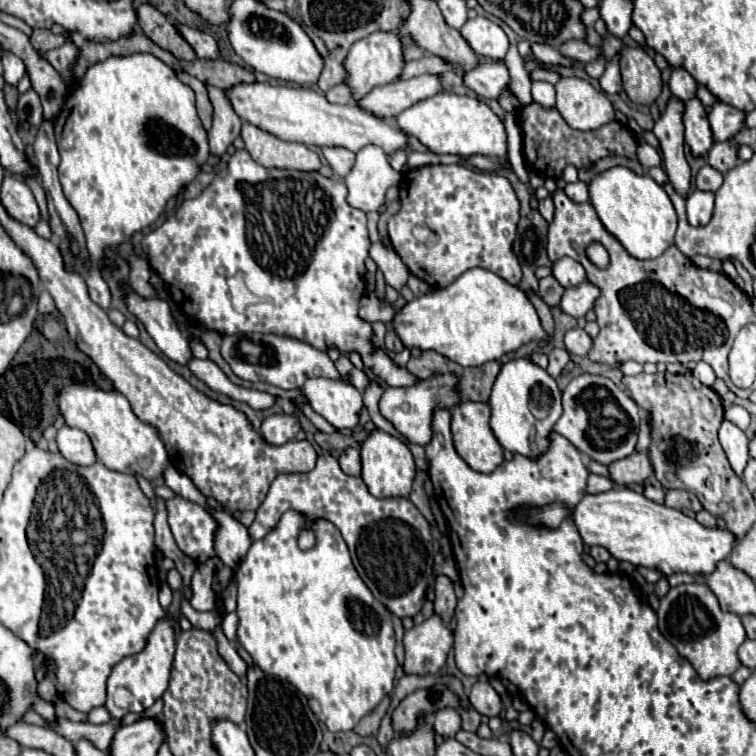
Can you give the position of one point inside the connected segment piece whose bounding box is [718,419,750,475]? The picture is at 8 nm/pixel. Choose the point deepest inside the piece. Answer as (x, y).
(735, 443)

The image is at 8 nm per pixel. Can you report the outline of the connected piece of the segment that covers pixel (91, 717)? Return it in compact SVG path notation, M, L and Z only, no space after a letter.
M96 707L88 713L88 723L94 723L94 725L102 725L102 723L108 723L112 717L108 713L106 707Z

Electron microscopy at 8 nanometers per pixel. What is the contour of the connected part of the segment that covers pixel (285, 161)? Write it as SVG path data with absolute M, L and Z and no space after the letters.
M242 123L242 139L246 143L246 151L252 159L264 167L278 169L296 169L296 171L320 171L318 155L308 149L304 143L282 141L254 125Z

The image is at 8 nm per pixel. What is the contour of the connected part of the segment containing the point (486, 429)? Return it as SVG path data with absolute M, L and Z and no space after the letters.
M460 401L452 409L452 437L454 437L454 447L458 455L476 471L480 473L492 473L502 461L504 461L504 449L496 441L490 425L490 407L486 403L476 403L476 401Z

